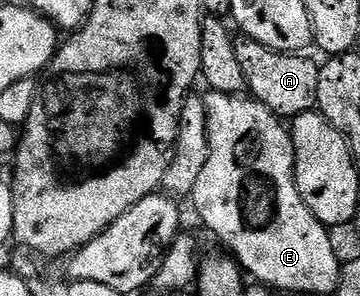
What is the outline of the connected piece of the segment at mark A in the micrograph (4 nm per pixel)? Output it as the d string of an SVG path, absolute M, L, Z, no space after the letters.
M246 37L236 38L235 48L237 61L245 72L247 91L258 103L264 103L271 112L280 117L304 115L316 106L320 68L318 62L306 59L308 56L303 53L274 51Z

